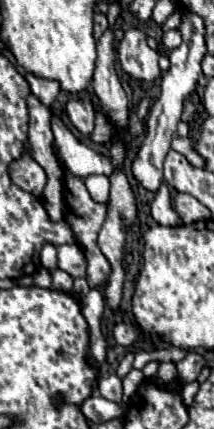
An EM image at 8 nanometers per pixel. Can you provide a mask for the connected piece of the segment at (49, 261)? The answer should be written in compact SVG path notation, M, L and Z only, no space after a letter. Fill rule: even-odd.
M45 244L41 250L41 264L49 270L57 268L57 248L53 244Z

